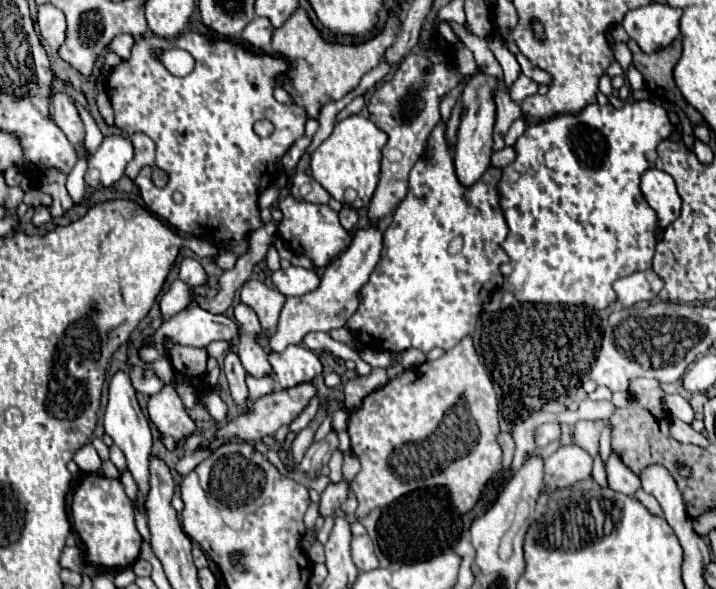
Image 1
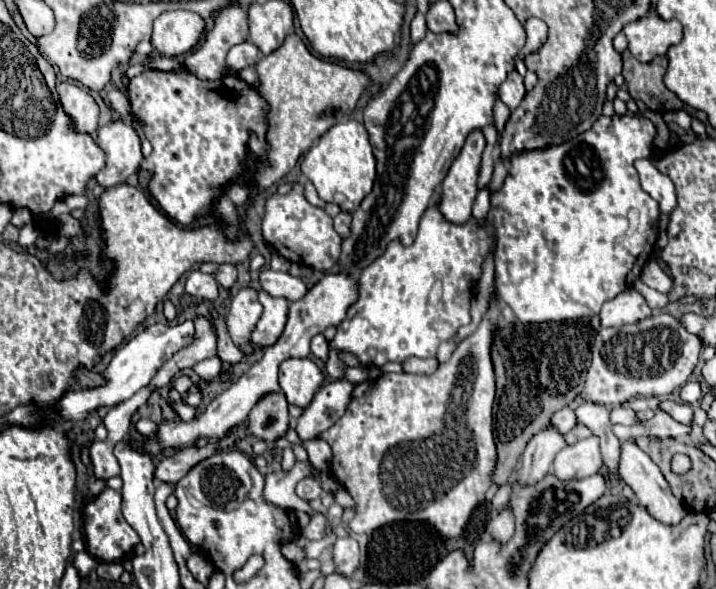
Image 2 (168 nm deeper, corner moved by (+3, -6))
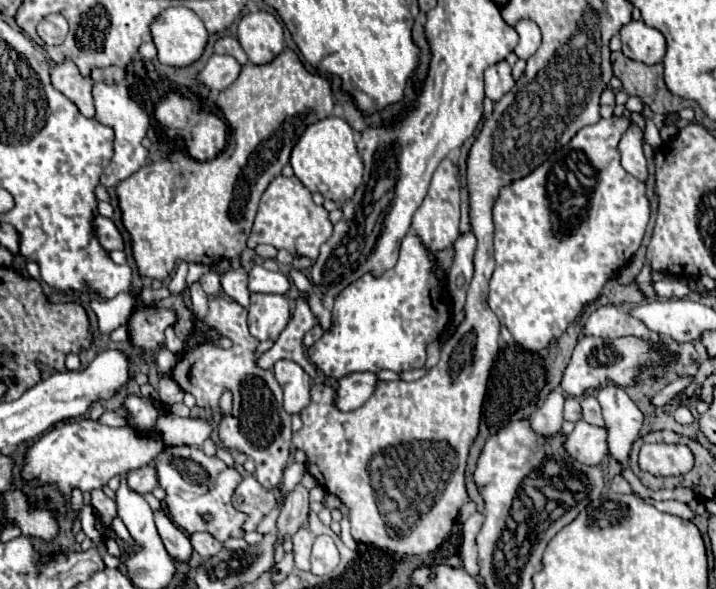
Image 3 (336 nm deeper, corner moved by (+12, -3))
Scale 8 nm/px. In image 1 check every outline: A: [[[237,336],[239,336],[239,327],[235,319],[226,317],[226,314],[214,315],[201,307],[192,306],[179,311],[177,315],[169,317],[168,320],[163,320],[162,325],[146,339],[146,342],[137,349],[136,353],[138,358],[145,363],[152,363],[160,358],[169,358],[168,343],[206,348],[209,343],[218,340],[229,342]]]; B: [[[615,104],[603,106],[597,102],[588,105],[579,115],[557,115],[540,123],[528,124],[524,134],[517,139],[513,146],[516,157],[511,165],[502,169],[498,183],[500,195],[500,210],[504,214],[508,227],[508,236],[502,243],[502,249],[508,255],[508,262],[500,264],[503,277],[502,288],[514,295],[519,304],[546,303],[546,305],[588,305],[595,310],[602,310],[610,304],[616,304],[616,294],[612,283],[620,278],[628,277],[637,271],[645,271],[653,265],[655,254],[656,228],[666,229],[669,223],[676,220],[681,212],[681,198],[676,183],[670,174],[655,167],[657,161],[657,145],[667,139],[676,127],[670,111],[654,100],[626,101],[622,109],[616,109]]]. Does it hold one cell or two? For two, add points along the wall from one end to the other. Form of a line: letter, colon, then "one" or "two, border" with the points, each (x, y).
A: one
B: two, border (654, 167), (651, 166), (641, 175), (639, 188), (647, 204), (655, 213), (658, 226)

